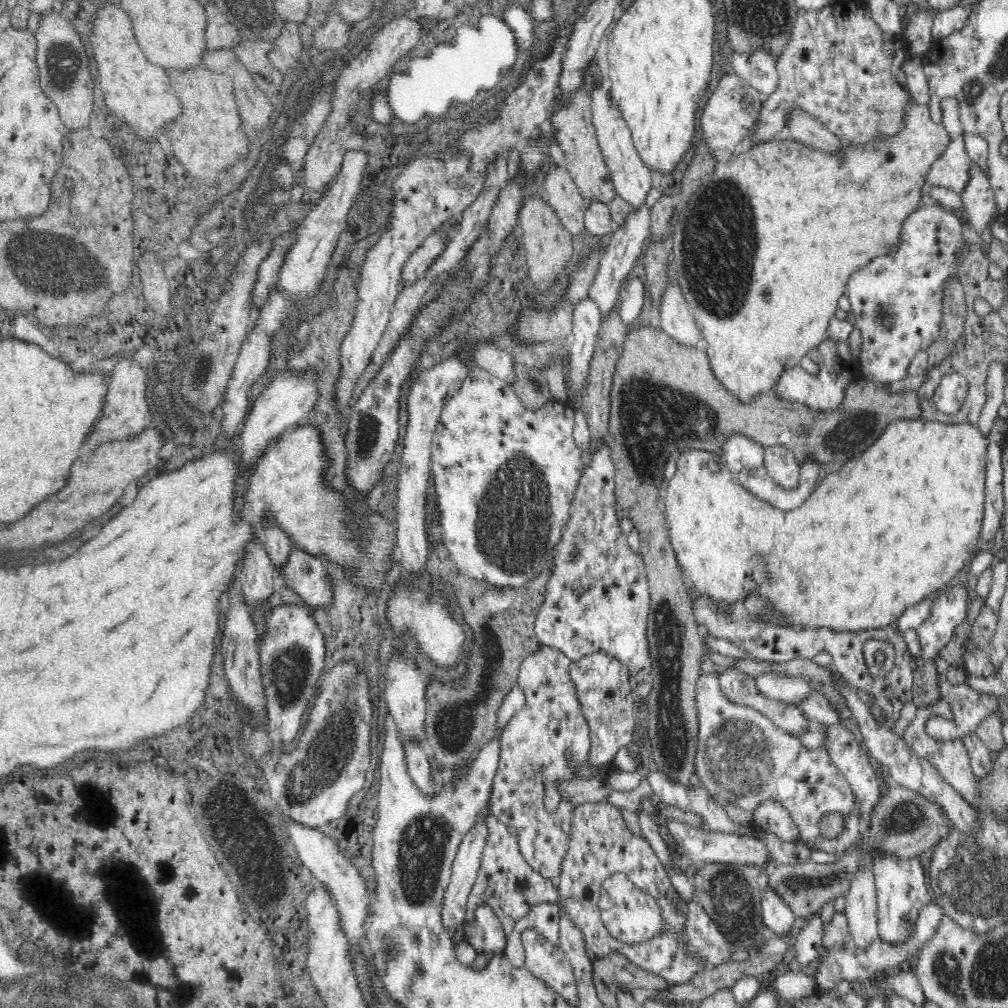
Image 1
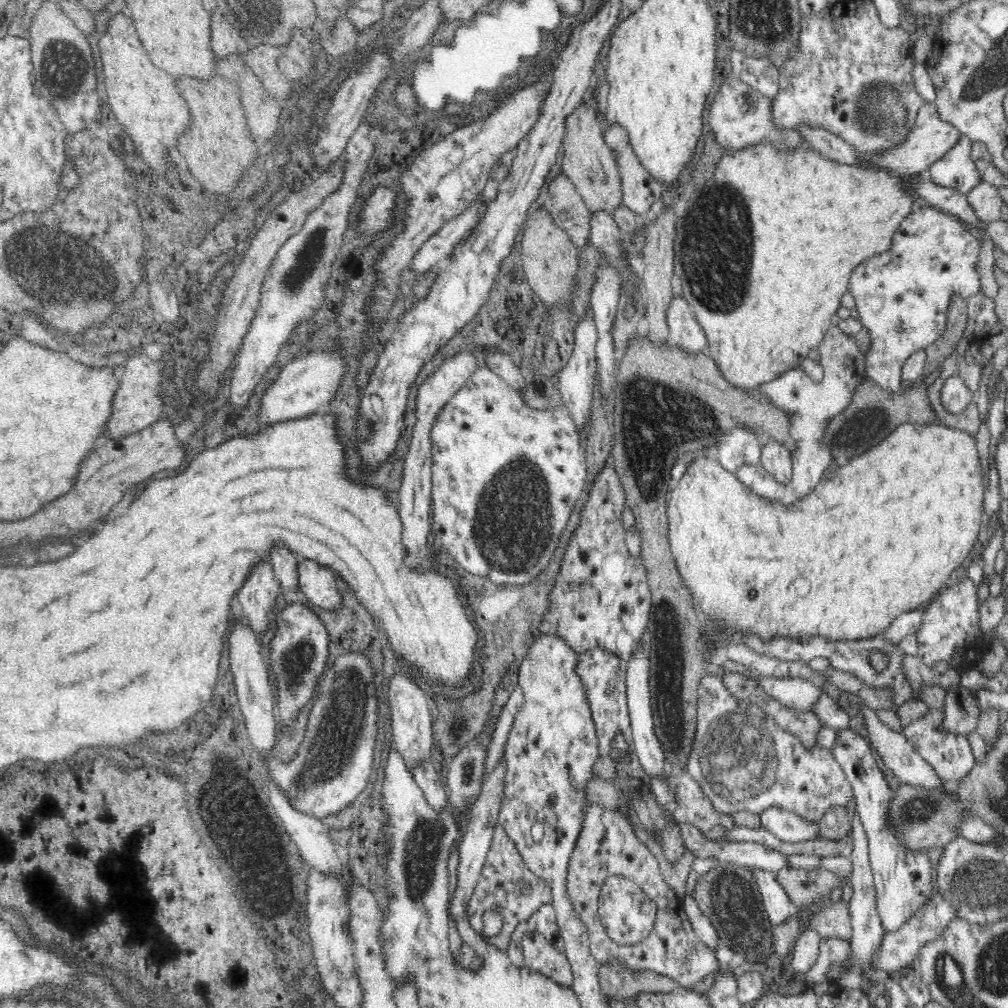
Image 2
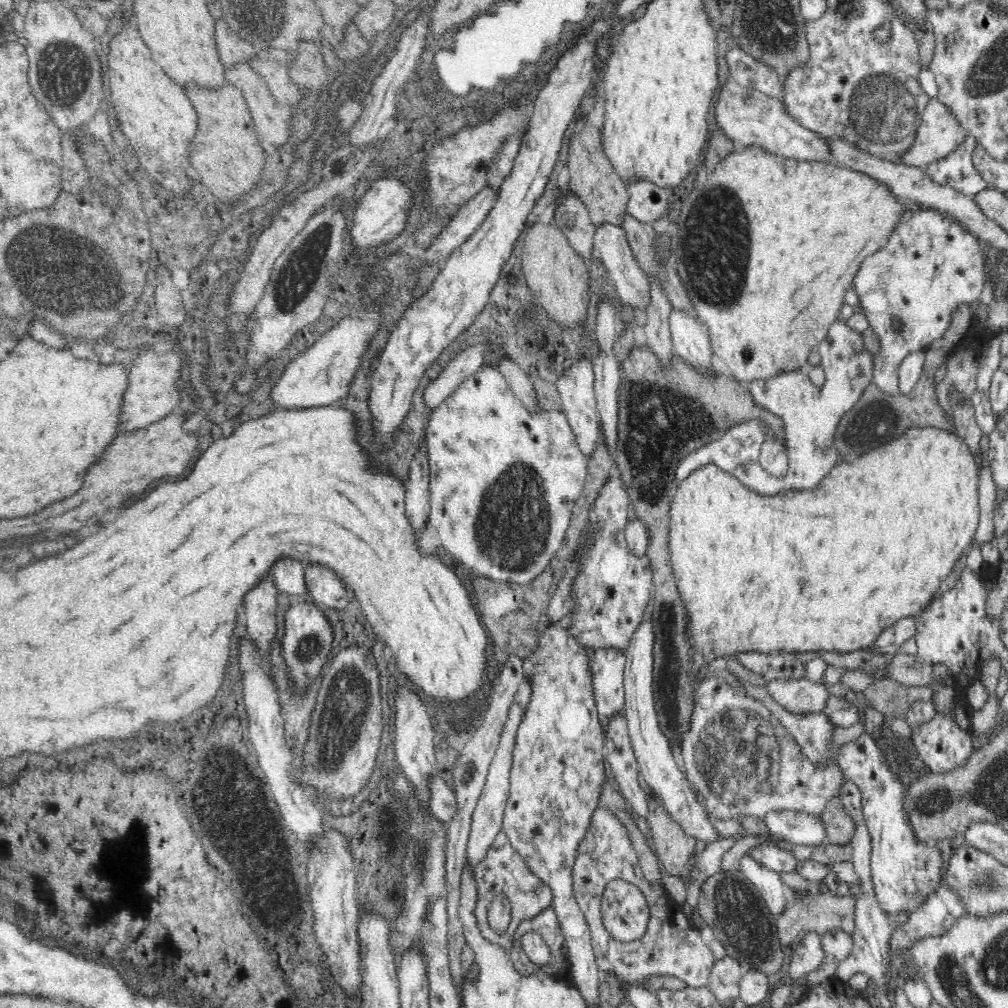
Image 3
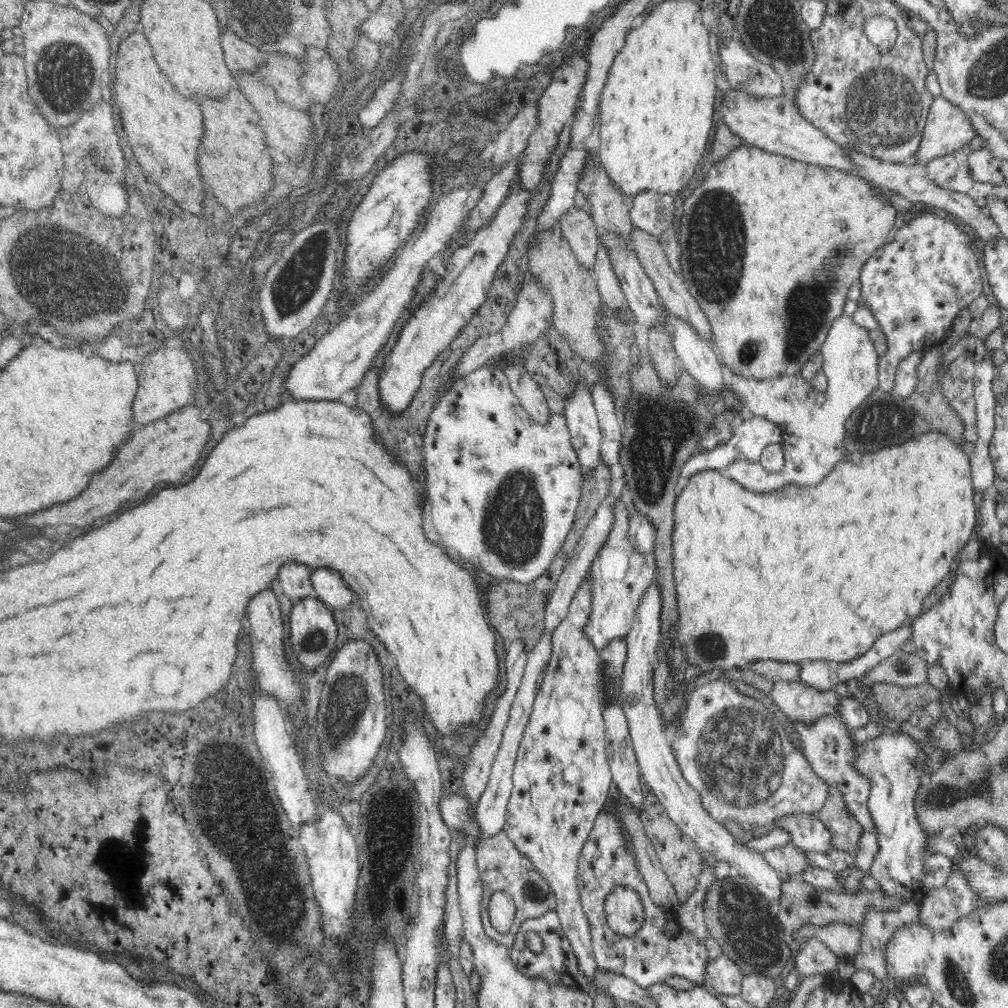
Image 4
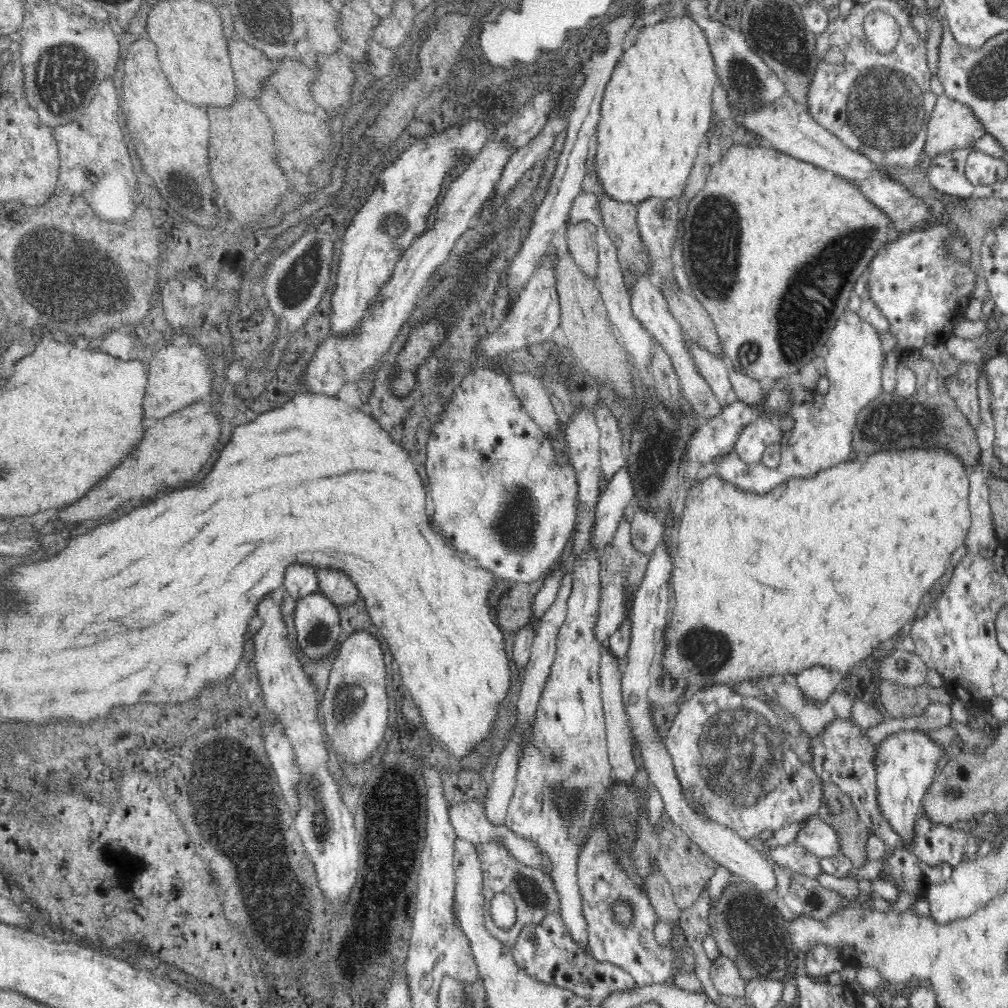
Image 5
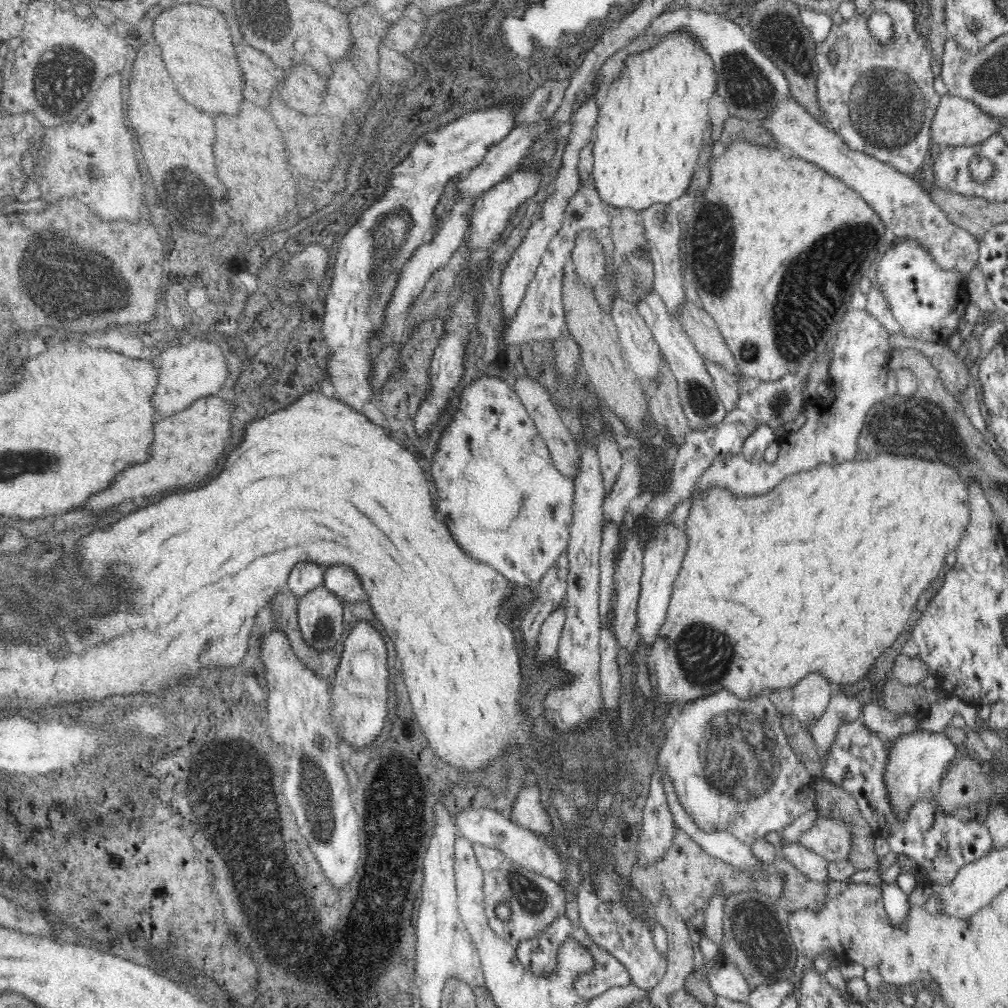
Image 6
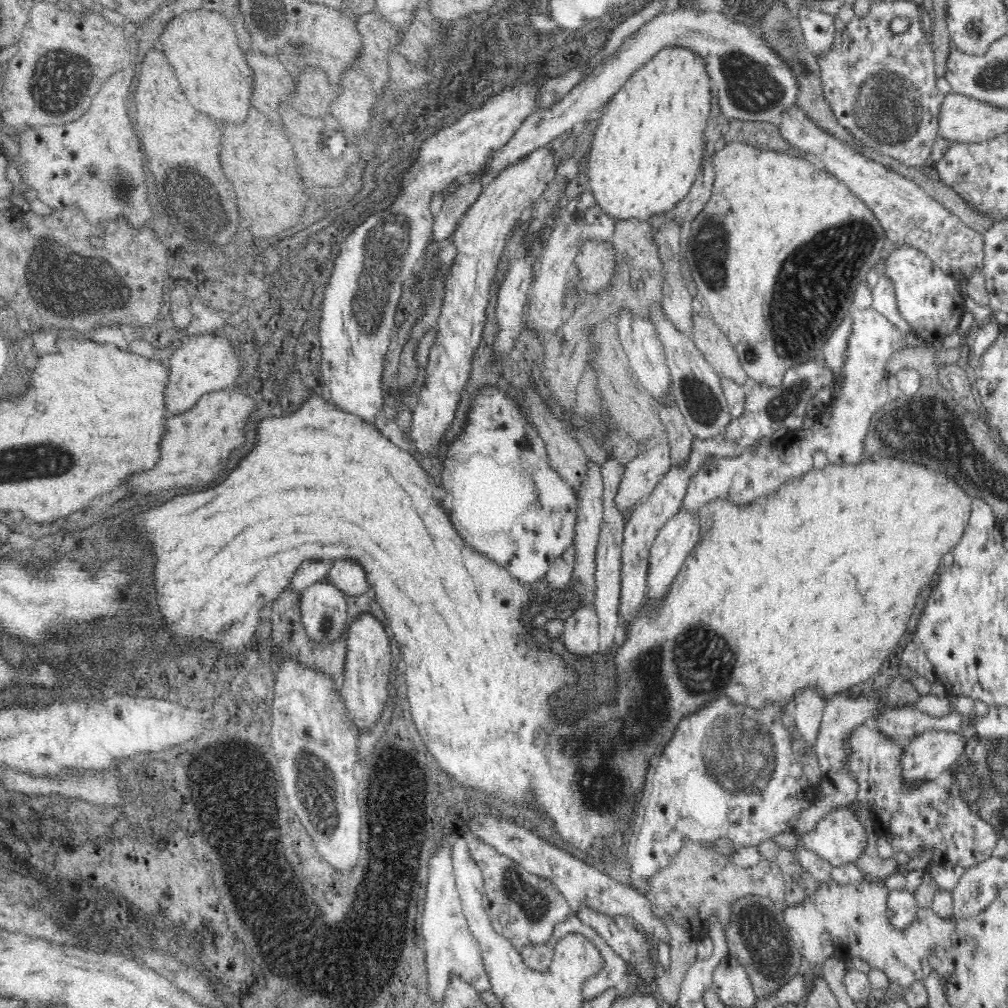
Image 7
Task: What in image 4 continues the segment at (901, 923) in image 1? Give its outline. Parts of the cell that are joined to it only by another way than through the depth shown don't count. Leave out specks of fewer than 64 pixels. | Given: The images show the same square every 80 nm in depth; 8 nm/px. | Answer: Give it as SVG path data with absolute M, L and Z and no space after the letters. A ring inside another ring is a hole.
M899 731L885 732L859 746L854 743L854 747L854 767L870 781L868 811L878 839L878 852L869 874L880 883L886 898L901 896L906 903L915 901L920 905L929 890L948 880L952 870L952 861L947 856L927 850L927 836L914 809L914 796L927 768L926 752L914 738Z

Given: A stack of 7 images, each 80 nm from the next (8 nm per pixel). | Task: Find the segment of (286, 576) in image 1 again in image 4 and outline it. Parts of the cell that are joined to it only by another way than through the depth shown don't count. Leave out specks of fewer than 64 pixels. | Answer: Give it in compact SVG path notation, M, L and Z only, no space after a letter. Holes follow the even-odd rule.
M326 567L312 568L310 581L317 598L332 609L344 609L355 596L338 571Z

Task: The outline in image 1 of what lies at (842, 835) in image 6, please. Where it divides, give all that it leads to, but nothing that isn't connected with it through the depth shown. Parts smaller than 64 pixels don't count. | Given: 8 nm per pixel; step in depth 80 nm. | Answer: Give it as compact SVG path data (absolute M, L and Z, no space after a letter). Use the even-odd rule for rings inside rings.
M760 802L755 807L754 820L759 829L774 833L784 842L795 842L800 839L798 825L779 802Z

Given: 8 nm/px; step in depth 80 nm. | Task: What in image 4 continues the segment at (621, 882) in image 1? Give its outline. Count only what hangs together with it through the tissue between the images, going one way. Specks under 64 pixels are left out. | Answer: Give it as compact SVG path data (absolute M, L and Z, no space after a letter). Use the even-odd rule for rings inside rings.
M616 886L604 902L607 924L619 937L632 937L644 924L644 909L638 893L627 886Z

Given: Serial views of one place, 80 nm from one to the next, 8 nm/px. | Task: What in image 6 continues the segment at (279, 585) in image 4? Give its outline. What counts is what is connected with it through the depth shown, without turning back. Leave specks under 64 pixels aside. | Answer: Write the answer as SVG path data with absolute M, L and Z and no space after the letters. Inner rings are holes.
M300 561L290 570L286 587L299 598L310 590L316 590L324 585L325 566L310 561Z

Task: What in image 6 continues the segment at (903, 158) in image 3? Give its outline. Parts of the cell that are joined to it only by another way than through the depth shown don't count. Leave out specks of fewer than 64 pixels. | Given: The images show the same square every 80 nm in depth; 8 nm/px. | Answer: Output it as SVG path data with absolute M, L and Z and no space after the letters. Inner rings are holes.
M947 92L944 96L941 96L931 123L931 148L936 153L943 147L974 146L979 142L985 141L986 138L994 136L1000 128L1001 120L997 120L997 118L987 114L982 110L982 107L972 101Z

